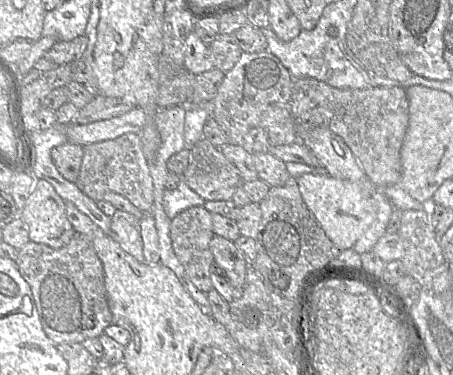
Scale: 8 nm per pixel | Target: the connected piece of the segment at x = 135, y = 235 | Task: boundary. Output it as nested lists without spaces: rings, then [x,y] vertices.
[[[116,210],[111,217],[111,237],[137,261],[144,262],[140,220],[136,216]]]

